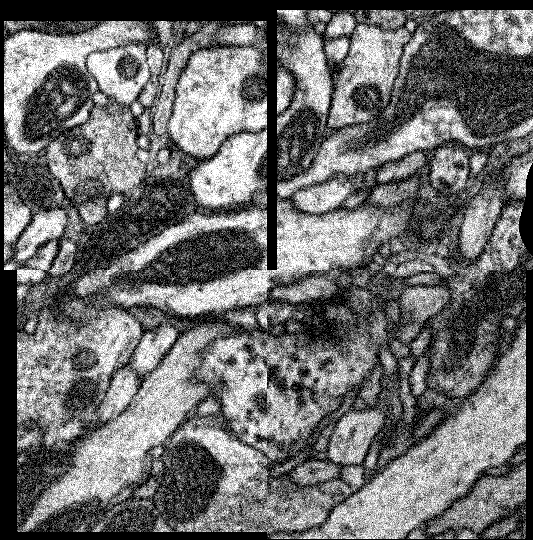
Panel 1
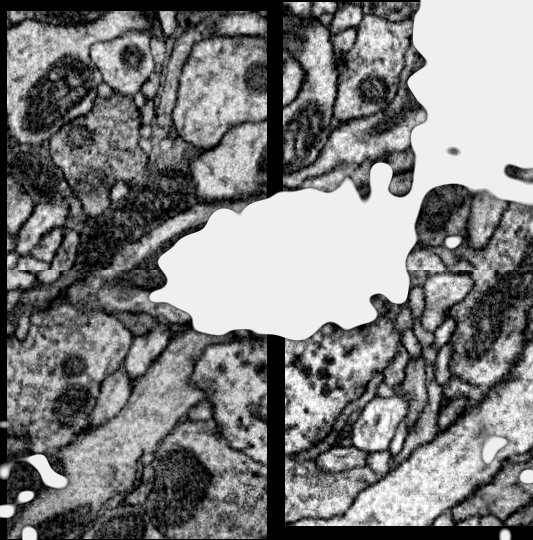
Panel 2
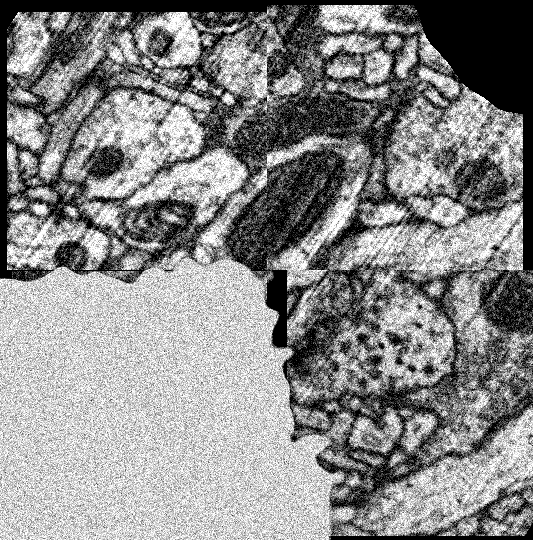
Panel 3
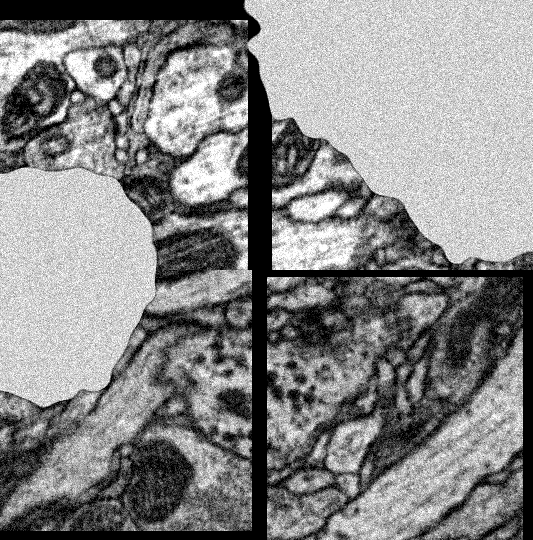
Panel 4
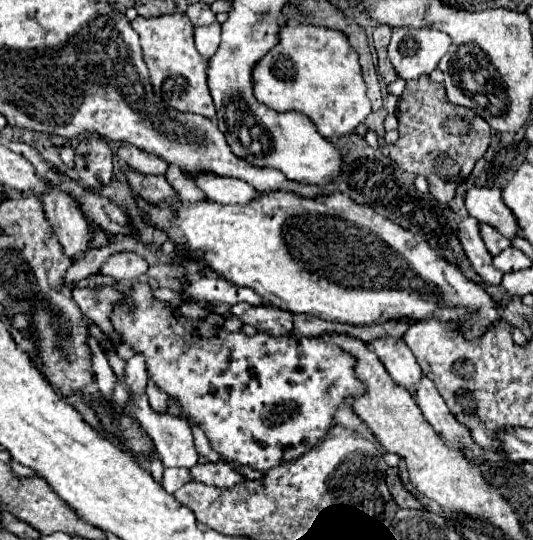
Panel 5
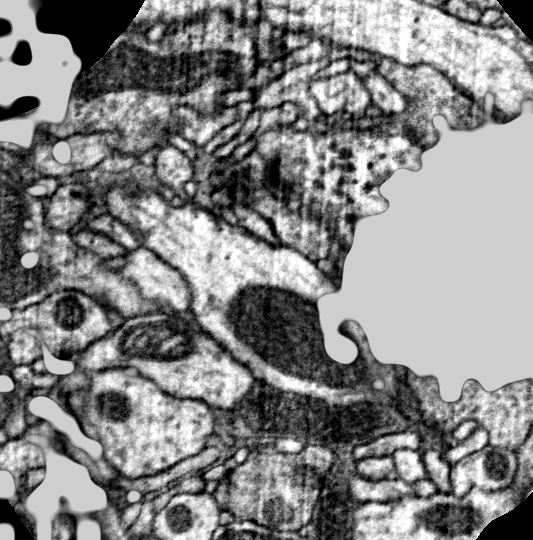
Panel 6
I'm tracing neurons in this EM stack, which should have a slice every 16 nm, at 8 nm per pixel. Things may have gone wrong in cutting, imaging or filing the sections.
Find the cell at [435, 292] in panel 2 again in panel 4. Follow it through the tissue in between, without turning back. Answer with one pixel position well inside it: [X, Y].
[419, 311]

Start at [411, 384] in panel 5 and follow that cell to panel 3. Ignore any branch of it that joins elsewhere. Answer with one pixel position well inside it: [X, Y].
[388, 213]

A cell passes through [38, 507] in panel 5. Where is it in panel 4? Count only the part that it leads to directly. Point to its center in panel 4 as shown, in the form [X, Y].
[492, 504]

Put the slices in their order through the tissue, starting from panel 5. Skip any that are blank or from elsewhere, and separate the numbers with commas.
5, 4, 1, 2, 6, 3

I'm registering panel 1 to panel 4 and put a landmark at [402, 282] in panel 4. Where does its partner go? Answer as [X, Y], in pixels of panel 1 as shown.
[406, 275]

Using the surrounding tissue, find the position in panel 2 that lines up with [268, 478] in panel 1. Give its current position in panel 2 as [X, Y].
[293, 465]

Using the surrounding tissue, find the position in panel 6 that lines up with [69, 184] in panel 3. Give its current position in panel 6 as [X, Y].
[74, 386]

